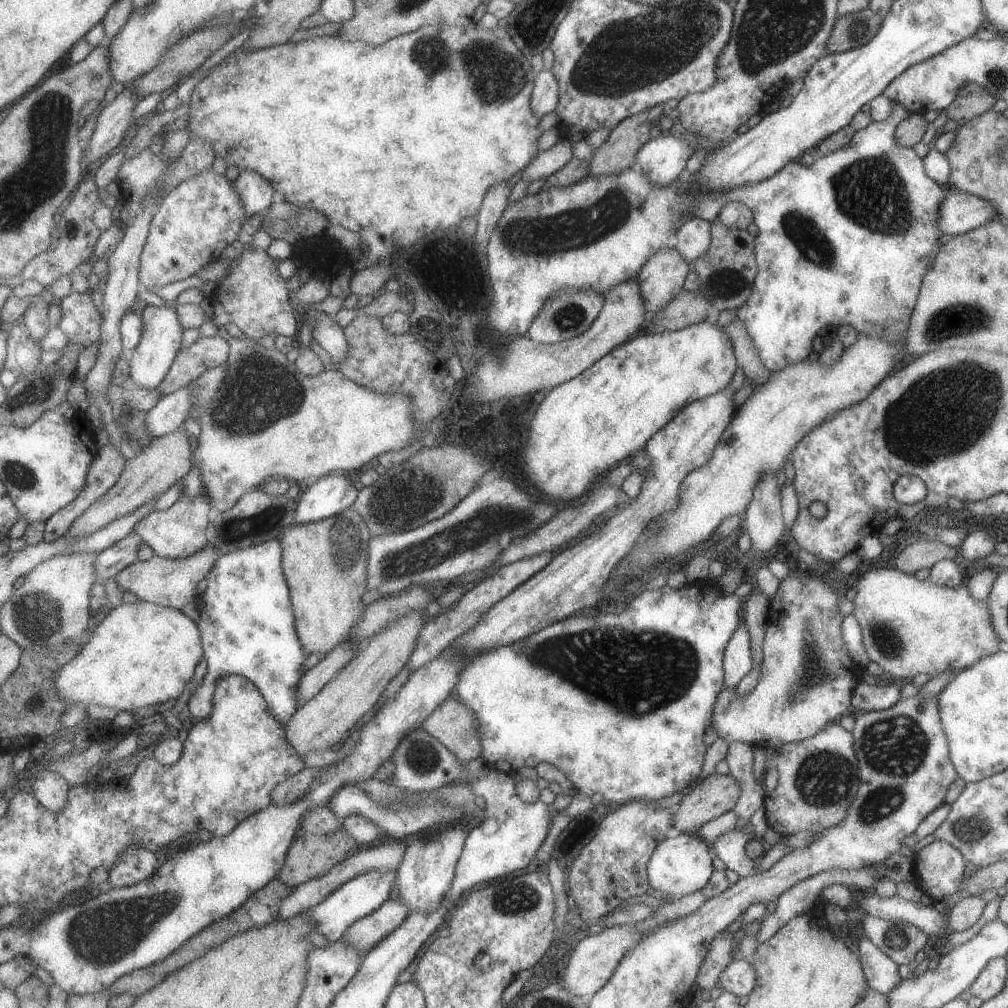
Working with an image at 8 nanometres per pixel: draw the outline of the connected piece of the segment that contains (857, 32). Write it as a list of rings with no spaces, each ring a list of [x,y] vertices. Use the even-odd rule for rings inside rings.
[[[869,8],[838,16],[827,38],[826,53],[842,53],[867,44],[881,21],[882,17]]]

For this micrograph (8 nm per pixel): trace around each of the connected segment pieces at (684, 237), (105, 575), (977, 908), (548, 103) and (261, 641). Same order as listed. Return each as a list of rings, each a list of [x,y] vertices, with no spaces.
[[[693,217],[679,226],[675,232],[674,249],[683,256],[683,260],[692,267],[692,262],[701,258],[709,248],[711,223]]]
[[[131,534],[115,543],[111,548],[100,552],[99,558],[95,562],[99,582],[105,582],[108,578],[115,578],[130,564],[139,561],[137,552],[139,552],[141,544],[146,544],[144,539],[141,537],[140,541],[135,540]]]
[[[963,896],[953,907],[944,911],[949,932],[961,932],[970,928],[979,920],[985,900],[973,896]]]
[[[552,69],[543,70],[535,77],[532,91],[532,109],[537,118],[555,112],[559,106],[561,87]]]
[[[280,539],[269,540],[245,550],[237,549],[231,554],[219,556],[207,576],[207,588],[195,602],[199,617],[197,619],[202,634],[207,672],[202,683],[192,693],[187,706],[195,718],[209,718],[213,714],[215,704],[215,690],[217,684],[227,676],[241,675],[250,678],[264,694],[269,704],[269,714],[277,718],[287,727],[289,720],[300,709],[297,702],[297,686],[301,678],[309,672],[303,670],[303,664],[310,655],[303,644],[299,632],[297,632],[297,618],[294,610],[292,595],[288,579],[284,573],[283,545]]]

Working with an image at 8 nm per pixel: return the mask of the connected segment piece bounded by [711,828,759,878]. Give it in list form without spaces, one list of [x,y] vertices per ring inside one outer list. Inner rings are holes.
[[[735,828],[725,834],[719,834],[717,840],[711,845],[714,854],[721,859],[726,868],[733,870],[739,877],[747,878],[757,874],[757,867],[753,860],[749,860],[745,854],[744,844],[750,839],[745,832]]]

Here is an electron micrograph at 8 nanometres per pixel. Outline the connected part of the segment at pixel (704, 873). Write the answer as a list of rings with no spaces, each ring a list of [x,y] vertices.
[[[680,833],[678,836],[658,842],[647,866],[651,894],[667,894],[675,899],[701,890],[713,872],[710,847],[696,834],[687,833]]]

